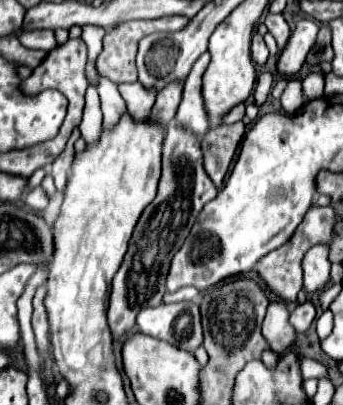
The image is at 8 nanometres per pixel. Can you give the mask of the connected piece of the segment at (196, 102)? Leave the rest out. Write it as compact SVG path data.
M208 53L200 55L198 61L194 63L190 75L186 77L182 103L180 103L178 113L174 117L176 127L188 129L196 137L200 137L208 131L208 115L206 115L206 109L204 109L204 99L202 99L202 75L204 75L208 63L210 63Z

